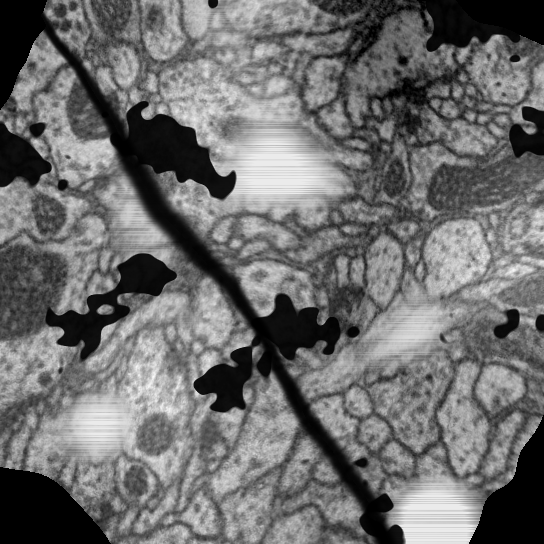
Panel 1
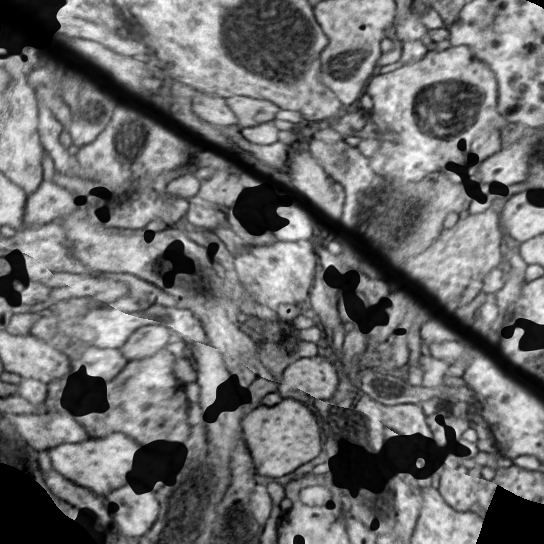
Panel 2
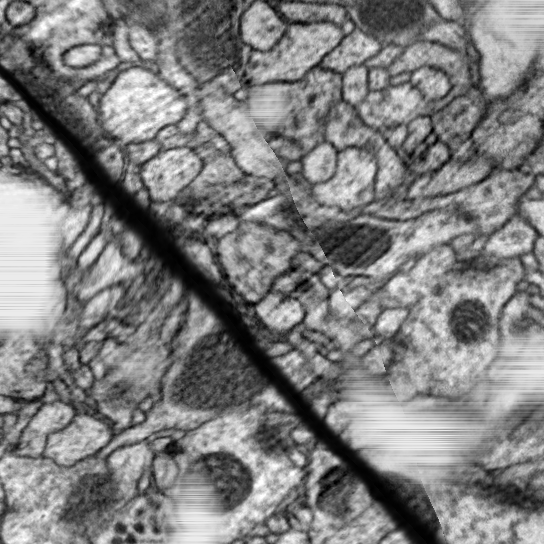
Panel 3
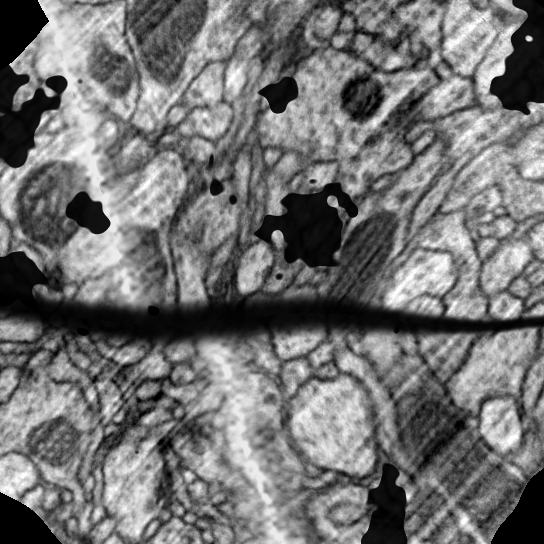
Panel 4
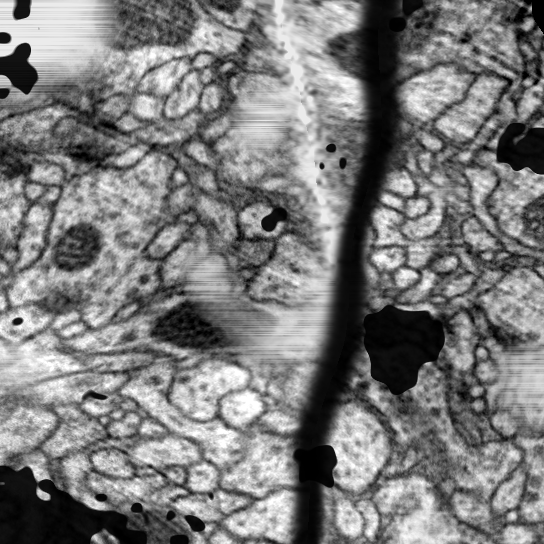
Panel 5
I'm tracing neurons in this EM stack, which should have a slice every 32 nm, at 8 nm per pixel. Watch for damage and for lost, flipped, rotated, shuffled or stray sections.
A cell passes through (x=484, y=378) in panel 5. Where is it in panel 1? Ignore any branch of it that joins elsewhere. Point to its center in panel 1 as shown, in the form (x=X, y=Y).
(x=450, y=110)

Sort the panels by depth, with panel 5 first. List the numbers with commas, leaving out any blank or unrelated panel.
5, 4, 3, 2, 1

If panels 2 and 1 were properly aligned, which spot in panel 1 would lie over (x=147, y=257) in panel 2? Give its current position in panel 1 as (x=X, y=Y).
(x=284, y=410)

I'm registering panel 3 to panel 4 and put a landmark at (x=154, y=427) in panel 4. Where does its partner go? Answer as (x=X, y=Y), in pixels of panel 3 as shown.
(x=73, y=218)

